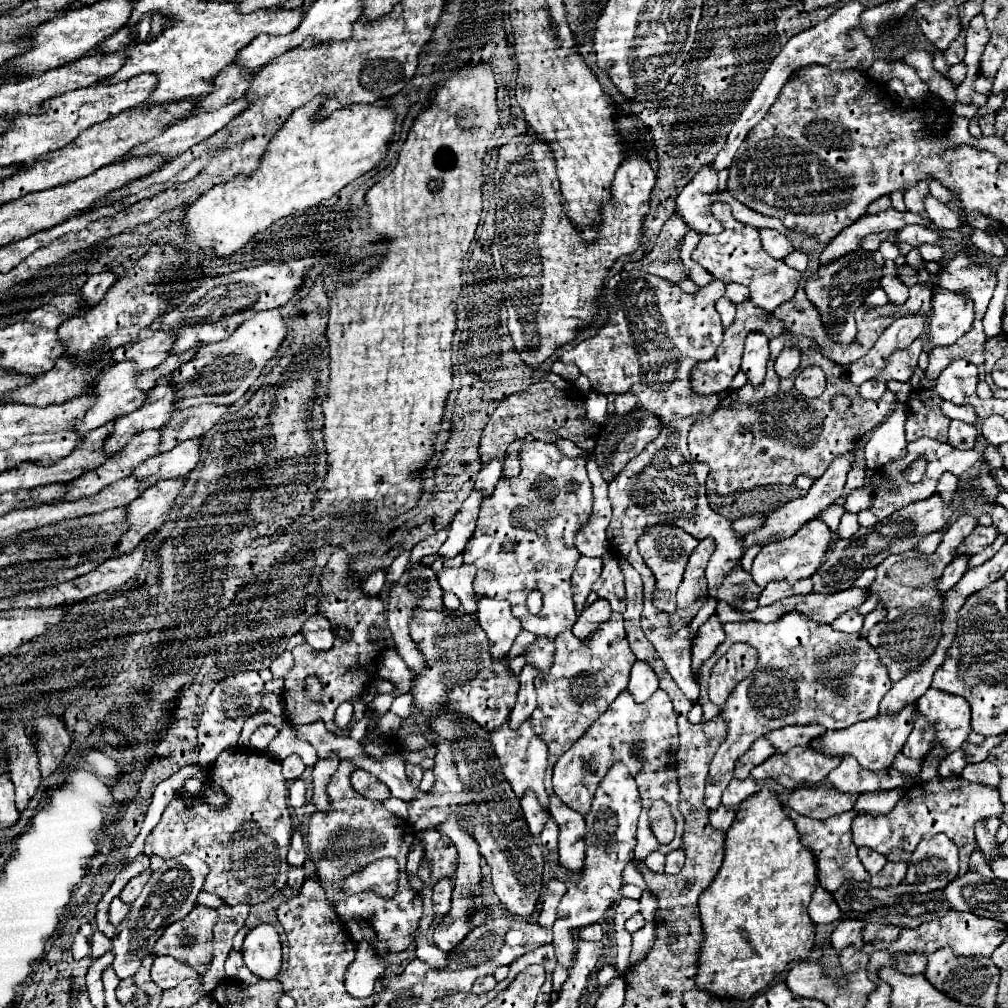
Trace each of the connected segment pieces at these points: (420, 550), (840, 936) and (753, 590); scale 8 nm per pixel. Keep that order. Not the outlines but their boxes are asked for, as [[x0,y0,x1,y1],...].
[[409,528,449,568],[831,918,863,950],[715,564,761,604]]

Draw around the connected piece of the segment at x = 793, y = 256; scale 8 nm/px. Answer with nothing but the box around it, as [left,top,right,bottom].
[785,250,807,272]

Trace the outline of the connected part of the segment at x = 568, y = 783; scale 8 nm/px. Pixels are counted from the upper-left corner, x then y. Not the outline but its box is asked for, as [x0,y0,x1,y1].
[553,688,685,860]

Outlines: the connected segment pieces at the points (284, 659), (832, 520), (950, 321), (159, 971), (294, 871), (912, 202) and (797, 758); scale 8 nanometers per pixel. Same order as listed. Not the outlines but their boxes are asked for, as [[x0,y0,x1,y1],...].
[[271,652,293,678],[819,504,847,532],[929,288,973,346],[151,956,197,988],[287,866,307,888],[905,182,929,218],[751,746,839,788]]

